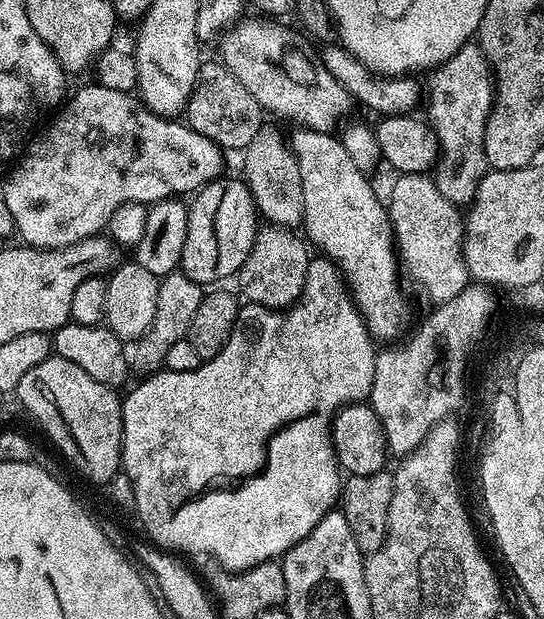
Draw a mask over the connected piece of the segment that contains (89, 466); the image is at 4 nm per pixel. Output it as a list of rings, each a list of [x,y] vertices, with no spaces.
[[[52,356],[21,376],[17,402],[19,406],[34,410],[43,423],[49,424],[51,434],[69,451],[71,465],[76,471],[83,470],[85,477],[107,484],[120,473],[123,464],[123,403],[120,395],[115,394],[118,393],[112,387],[93,380],[93,376],[77,368],[77,364]]]

